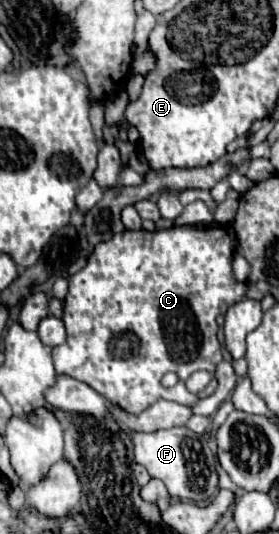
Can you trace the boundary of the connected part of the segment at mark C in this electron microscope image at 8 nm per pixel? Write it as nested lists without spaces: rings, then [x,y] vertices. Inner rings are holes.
[[[175,225],[157,231],[123,231],[111,241],[99,243],[89,255],[87,265],[69,277],[69,293],[65,297],[63,313],[67,341],[53,349],[55,371],[87,383],[131,415],[141,413],[159,399],[191,407],[199,399],[209,397],[217,387],[217,379],[213,379],[201,395],[193,395],[185,387],[185,379],[199,369],[213,371],[223,359],[215,317],[247,295],[247,283],[239,283],[233,277],[231,261],[237,249],[237,239],[227,229],[227,225]],[[167,371],[175,371],[179,375],[179,383],[171,389],[161,385],[161,377]]]

